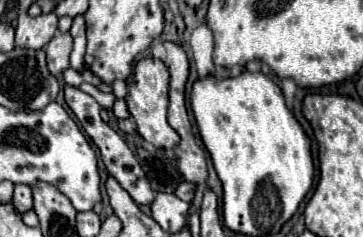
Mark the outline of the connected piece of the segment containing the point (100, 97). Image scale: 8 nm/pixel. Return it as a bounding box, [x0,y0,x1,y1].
[79,83,115,109]

